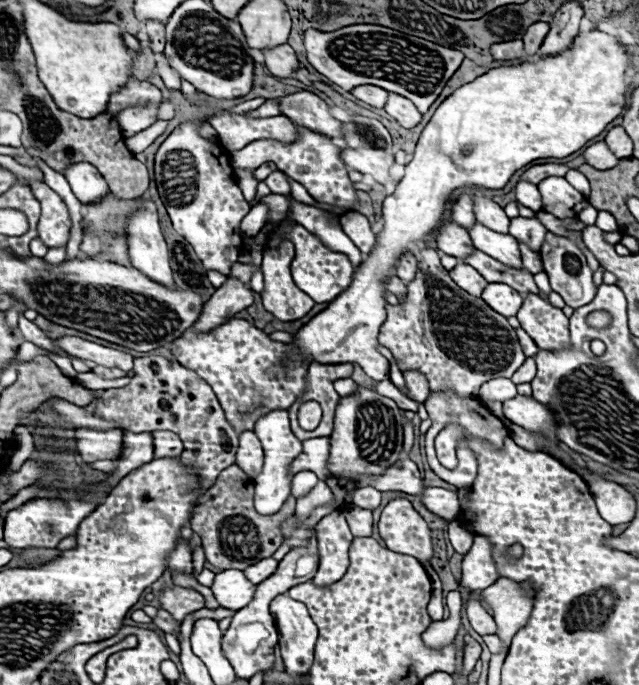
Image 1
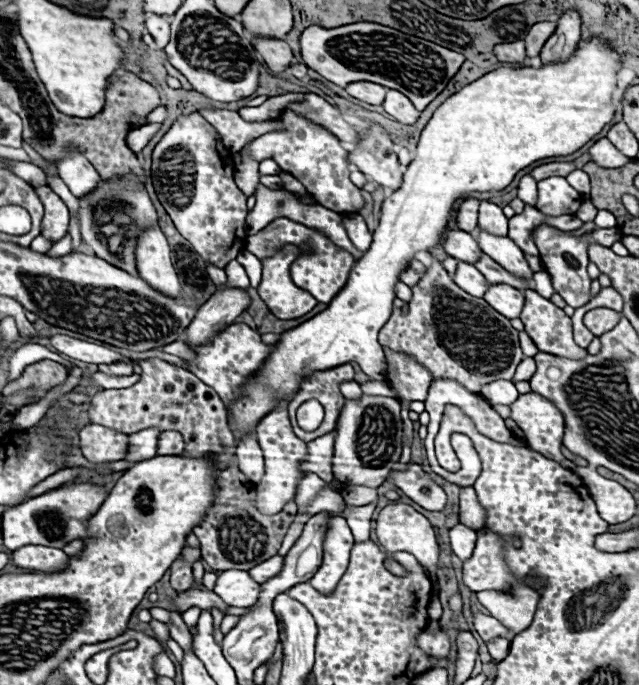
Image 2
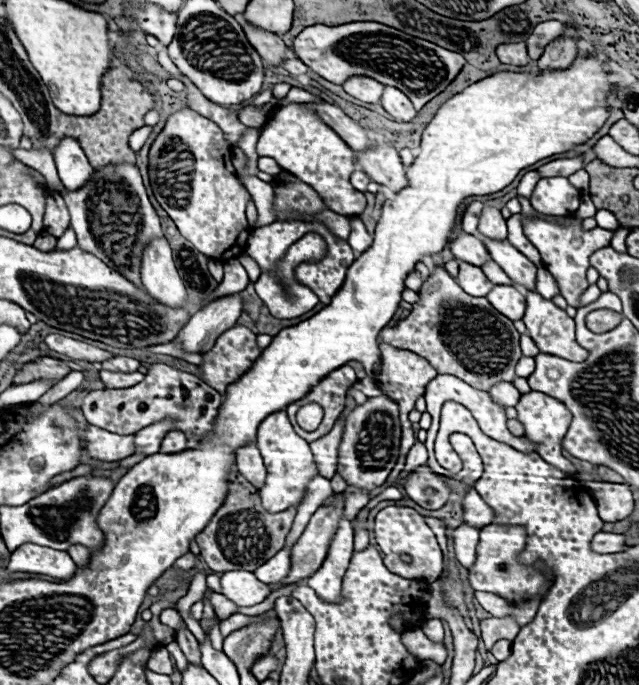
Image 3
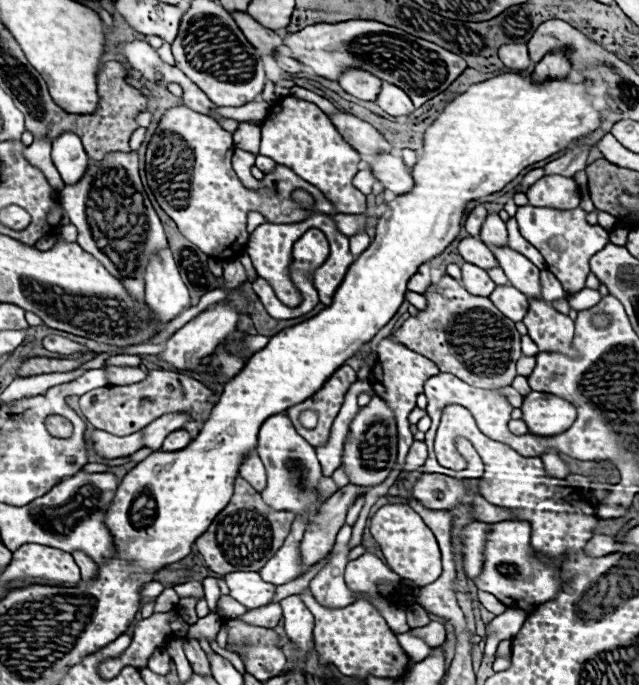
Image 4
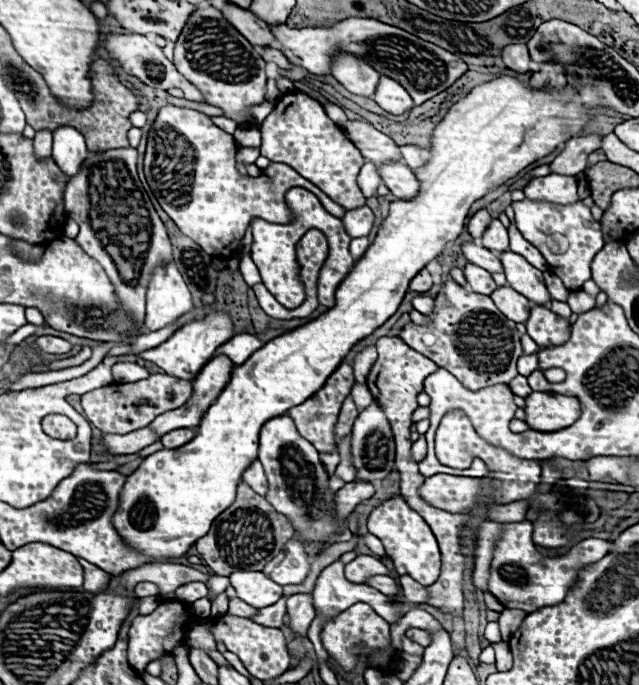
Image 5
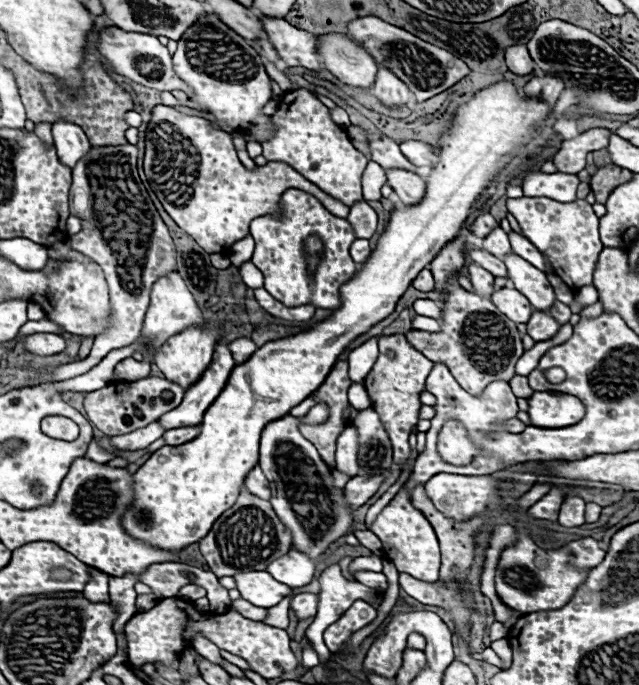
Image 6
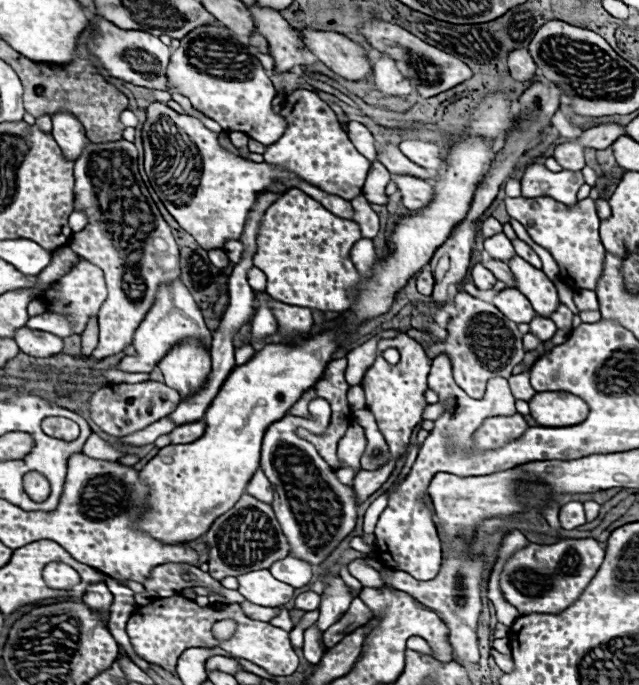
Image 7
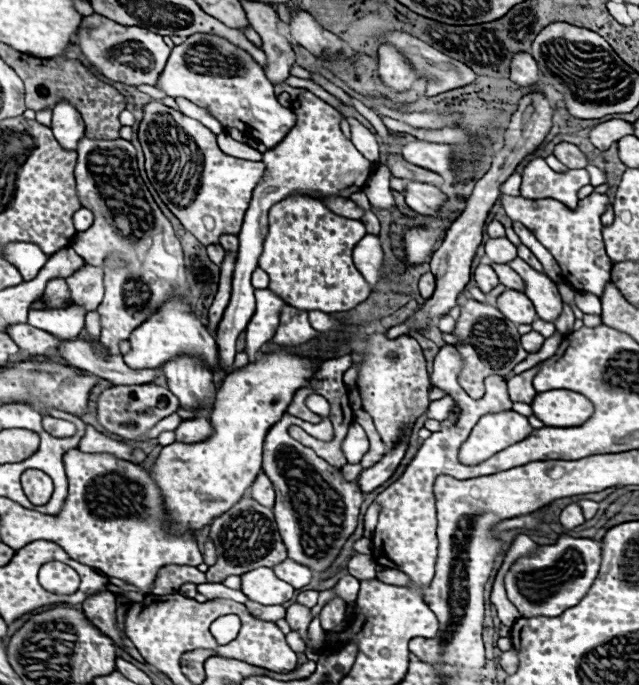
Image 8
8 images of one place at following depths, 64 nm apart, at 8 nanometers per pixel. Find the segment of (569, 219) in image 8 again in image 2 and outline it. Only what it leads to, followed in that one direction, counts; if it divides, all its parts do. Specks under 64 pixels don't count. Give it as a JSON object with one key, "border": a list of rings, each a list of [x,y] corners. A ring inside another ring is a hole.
{"border":[[[542,224],[540,228],[536,228],[534,232],[536,238],[536,246],[540,250],[540,260],[544,264],[544,270],[550,274],[552,278],[552,286],[554,290],[566,300],[568,306],[572,308],[580,308],[590,300],[590,276],[586,272],[588,266],[588,242],[584,236],[568,236],[562,234],[556,228],[550,228],[546,224]],[[618,228],[596,229],[592,234],[592,240],[600,245],[611,247],[616,240],[620,240],[620,230]]]}

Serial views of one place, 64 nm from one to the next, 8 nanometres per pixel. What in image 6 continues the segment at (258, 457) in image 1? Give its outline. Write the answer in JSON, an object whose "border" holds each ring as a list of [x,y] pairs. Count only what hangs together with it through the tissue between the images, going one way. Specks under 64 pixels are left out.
{"border":[[[258,466],[252,468],[252,472],[248,472],[244,484],[246,484],[246,488],[248,488],[254,496],[258,496],[258,498],[262,498],[262,500],[270,500],[268,480],[266,480],[266,476],[262,474],[262,470],[260,470]]]}

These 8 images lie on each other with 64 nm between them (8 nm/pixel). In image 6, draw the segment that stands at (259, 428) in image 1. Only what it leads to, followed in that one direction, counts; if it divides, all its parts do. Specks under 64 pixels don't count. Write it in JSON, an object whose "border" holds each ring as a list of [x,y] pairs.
{"border":[[[294,416],[272,420],[262,430],[260,468],[274,490],[270,502],[278,518],[292,532],[292,544],[300,552],[318,558],[336,538],[350,532],[352,510],[348,510],[342,490],[332,486],[332,474],[316,448],[298,432],[298,420]]]}

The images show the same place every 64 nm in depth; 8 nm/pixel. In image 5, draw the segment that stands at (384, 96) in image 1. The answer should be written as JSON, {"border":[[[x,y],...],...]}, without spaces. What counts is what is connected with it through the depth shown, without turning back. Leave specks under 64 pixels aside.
{"border":[[[340,54],[332,62],[332,76],[352,94],[372,98],[376,92],[376,84],[380,80],[380,74],[366,64],[362,58]]]}

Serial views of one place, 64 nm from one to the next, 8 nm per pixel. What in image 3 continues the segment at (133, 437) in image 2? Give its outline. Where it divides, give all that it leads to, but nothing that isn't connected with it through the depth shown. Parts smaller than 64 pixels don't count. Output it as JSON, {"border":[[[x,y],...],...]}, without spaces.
{"border":[[[158,422],[158,424],[150,424],[148,428],[136,432],[136,452],[134,454],[144,454],[144,456],[156,454],[162,438],[170,430],[172,430],[172,422],[164,422],[164,424]]]}

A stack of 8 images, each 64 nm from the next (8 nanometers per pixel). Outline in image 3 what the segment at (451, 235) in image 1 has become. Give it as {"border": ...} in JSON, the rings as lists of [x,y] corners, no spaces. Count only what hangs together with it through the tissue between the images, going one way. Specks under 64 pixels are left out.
{"border":[[[462,232],[450,240],[450,250],[456,260],[462,260],[462,262],[468,262],[474,266],[482,266],[490,258],[484,244],[476,236],[466,234],[466,232]]]}

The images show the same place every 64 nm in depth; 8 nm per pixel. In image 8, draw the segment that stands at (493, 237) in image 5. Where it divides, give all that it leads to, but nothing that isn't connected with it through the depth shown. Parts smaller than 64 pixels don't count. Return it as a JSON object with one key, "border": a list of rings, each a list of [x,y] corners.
{"border":[[[488,238],[484,242],[484,248],[486,248],[486,256],[492,260],[492,262],[498,262],[498,264],[508,264],[516,258],[516,246],[506,238]]]}

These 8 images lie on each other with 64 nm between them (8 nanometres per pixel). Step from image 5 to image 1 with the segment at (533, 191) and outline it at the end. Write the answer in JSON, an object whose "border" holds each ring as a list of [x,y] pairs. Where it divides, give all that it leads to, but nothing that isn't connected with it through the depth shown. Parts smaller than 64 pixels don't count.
{"border":[[[550,176],[538,184],[542,194],[544,212],[554,214],[556,218],[576,218],[586,206],[584,194],[572,188],[562,176]]]}

